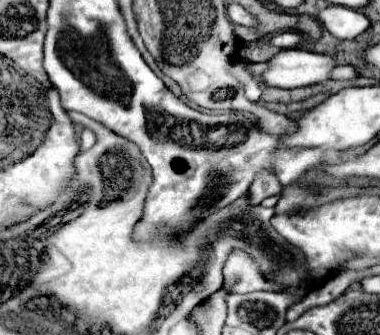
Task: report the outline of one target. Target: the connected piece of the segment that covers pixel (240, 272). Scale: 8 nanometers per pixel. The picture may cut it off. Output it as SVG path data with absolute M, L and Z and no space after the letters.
M241 250L229 254L223 274L225 274L223 286L233 294L245 294L255 290L273 290L273 292L281 290L279 286L265 282L259 274L259 266L251 260L251 256L247 256Z

